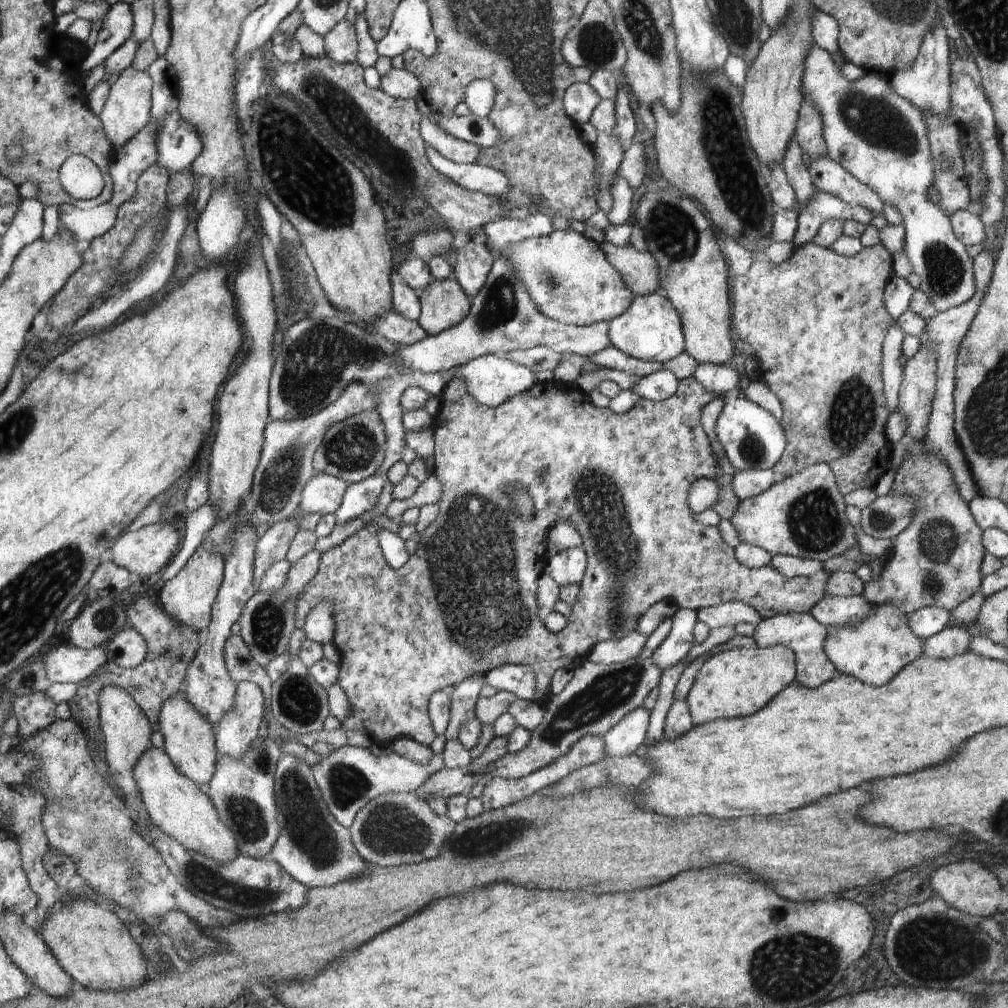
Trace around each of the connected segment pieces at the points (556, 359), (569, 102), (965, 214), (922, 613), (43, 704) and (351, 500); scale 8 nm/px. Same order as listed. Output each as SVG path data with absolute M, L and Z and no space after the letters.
M545 346L532 347L531 349L516 349L505 354L516 364L529 368L532 372L543 370L546 374L554 372L562 362L563 353L556 352Z
M588 83L571 84L564 93L565 113L580 126L588 123L600 98Z
M974 209L956 210L949 216L954 236L965 247L985 242L985 228Z
M938 605L924 607L910 614L909 625L922 640L926 640L952 623L950 613L948 609Z
M44 691L16 697L13 710L18 719L18 734L26 738L55 723L58 720L56 705Z
M386 472L383 475L368 477L359 483L349 484L340 508L335 512L335 522L343 523L372 510L387 481Z

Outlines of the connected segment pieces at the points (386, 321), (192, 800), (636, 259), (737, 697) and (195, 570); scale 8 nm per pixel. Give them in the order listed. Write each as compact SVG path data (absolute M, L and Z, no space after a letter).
M394 310L377 318L376 322L370 326L372 326L372 330L400 347L420 342L428 335L420 323L408 320Z
M149 749L139 758L133 772L151 822L185 849L196 851L217 863L229 863L239 854L234 834L218 818L209 796L195 782L180 774L162 749Z
M610 241L599 245L636 297L652 294L661 287L659 266L648 251L639 251L632 246L619 247Z
M784 645L725 650L706 659L689 690L686 704L692 722L701 725L720 718L750 716L762 710L796 678L795 654Z
M202 544L194 551L185 567L159 591L162 608L171 619L190 627L198 634L211 623L211 612L224 576L223 558Z

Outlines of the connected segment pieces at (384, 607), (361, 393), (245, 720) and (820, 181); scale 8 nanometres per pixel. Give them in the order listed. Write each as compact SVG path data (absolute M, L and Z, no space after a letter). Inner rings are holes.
M458 377L450 381L440 396L441 405L432 423L432 435L435 442L433 454L432 474L442 485L442 496L438 502L440 511L438 517L423 534L416 538L418 548L410 560L399 569L392 568L384 558L378 533L384 527L378 524L362 527L354 536L347 538L337 547L327 550L321 558L317 575L303 588L295 607L295 626L302 628L309 610L324 599L331 600L335 604L334 622L335 632L332 643L338 649L341 661L337 665L339 677L337 683L346 693L351 713L341 722L341 726L348 731L364 731L373 743L385 747L396 739L412 739L421 745L429 747L437 737L433 732L433 726L428 714L429 698L434 691L450 690L458 686L464 679L474 675L487 674L488 671L499 669L504 665L524 665L533 670L537 686L537 702L544 704L548 696L549 686L553 674L558 669L573 671L588 661L590 649L604 641L617 641L628 636L632 631L637 631L638 619L653 604L660 601L668 601L680 609L692 609L693 611L708 607L717 607L719 604L729 602L743 602L758 612L762 619L777 614L808 613L812 606L825 596L825 582L830 571L826 568L817 573L799 576L789 579L778 570L769 565L751 569L738 562L735 557L735 549L730 548L720 536L717 527L709 527L700 524L693 518L693 513L688 506L688 491L693 482L699 478L715 479L719 473L719 458L715 455L710 439L702 425L700 425L700 410L715 396L709 393L694 378L679 380L677 393L673 397L663 401L649 401L642 399L626 414L617 415L608 407L598 408L589 401L589 395L578 387L557 383L552 378L536 381L528 390L505 400L497 407L481 405L470 393L465 382ZM512 483L520 483L531 496L534 503L534 516L529 521L523 521L512 512L512 505L503 492L504 487ZM557 524L573 524L583 538L583 549L587 554L588 566L579 586L578 598L572 614L568 616L567 627L557 633L548 631L539 614L537 604L537 580L541 577L548 561L547 534Z
M349 384L344 392L324 410L287 421L268 420L264 431L261 457L253 474L252 488L247 498L250 513L255 514L258 523L276 523L293 516L301 504L301 492L306 483L316 474L313 456L322 444L324 435L332 424L349 419L362 412L377 408L378 397L368 385Z
M252 681L237 684L234 710L214 727L217 757L240 759L253 745L263 720L264 696Z
M827 154L808 162L814 184L825 193L853 207L862 207L875 216L884 216L883 200L869 187L856 180Z

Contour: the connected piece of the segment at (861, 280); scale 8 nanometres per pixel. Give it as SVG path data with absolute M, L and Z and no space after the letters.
M878 243L874 247L863 247L863 249L851 257L843 257L836 254L834 248L812 245L796 246L794 254L790 260L776 264L764 257L756 257L752 262L750 270L746 274L737 274L732 280L731 300L731 326L744 342L748 342L755 353L760 358L758 368L758 379L760 379L776 395L783 408L783 417L779 422L785 432L786 448L782 458L773 466L772 471L775 476L775 482L782 482L794 473L806 469L807 466L817 465L818 463L827 464L834 472L836 482L840 492L846 496L856 489L872 489L878 479L888 472L891 458L891 445L885 435L887 420L889 419L889 410L887 409L884 385L882 382L882 351L883 340L888 329L895 324L895 318L886 310L885 288L895 278L893 272L892 255Z

